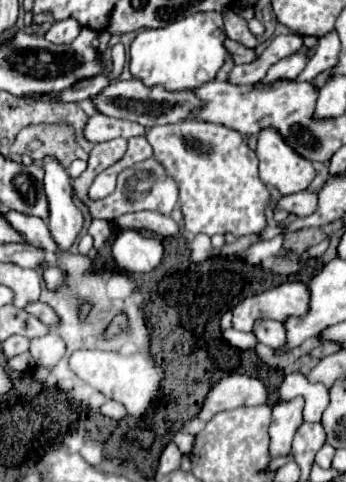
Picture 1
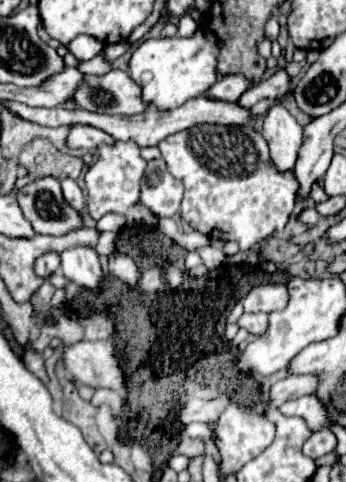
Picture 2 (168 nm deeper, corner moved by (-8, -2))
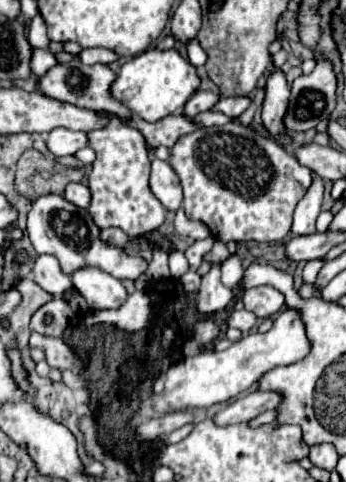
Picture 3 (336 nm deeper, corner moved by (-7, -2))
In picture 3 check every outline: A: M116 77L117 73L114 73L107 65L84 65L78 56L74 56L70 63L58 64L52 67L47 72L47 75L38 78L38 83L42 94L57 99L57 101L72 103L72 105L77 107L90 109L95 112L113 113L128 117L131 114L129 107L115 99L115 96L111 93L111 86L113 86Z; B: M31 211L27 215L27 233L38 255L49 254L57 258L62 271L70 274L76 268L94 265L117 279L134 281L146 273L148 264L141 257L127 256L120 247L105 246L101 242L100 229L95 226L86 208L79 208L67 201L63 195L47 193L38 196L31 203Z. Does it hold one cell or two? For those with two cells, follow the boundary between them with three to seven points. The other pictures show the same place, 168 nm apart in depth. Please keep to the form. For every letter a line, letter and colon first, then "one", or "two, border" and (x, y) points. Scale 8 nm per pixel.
A: one
B: one

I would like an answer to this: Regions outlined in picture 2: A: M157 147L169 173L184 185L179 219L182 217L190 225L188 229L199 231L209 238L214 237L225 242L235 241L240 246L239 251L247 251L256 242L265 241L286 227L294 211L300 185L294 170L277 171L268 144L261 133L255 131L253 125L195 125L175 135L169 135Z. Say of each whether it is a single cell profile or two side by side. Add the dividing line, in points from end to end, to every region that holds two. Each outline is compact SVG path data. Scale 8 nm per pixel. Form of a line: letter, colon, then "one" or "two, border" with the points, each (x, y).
A: one

